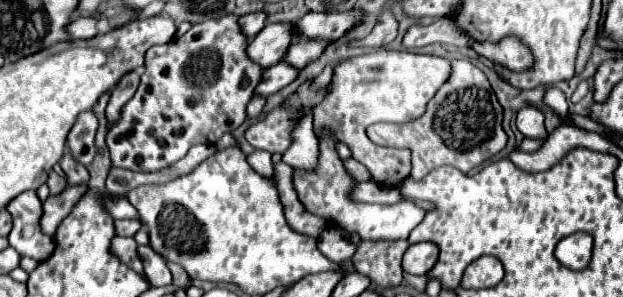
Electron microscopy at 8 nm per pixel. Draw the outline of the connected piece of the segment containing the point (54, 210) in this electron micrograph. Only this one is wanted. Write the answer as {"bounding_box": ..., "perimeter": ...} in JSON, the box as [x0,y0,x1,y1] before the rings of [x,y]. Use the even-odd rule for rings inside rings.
{"bounding_box":[41,185,87,235],"perimeter":[[[67,185],[59,195],[51,195],[43,203],[43,217],[41,227],[47,235],[55,235],[59,223],[71,213],[73,205],[85,195],[87,185]]]}

